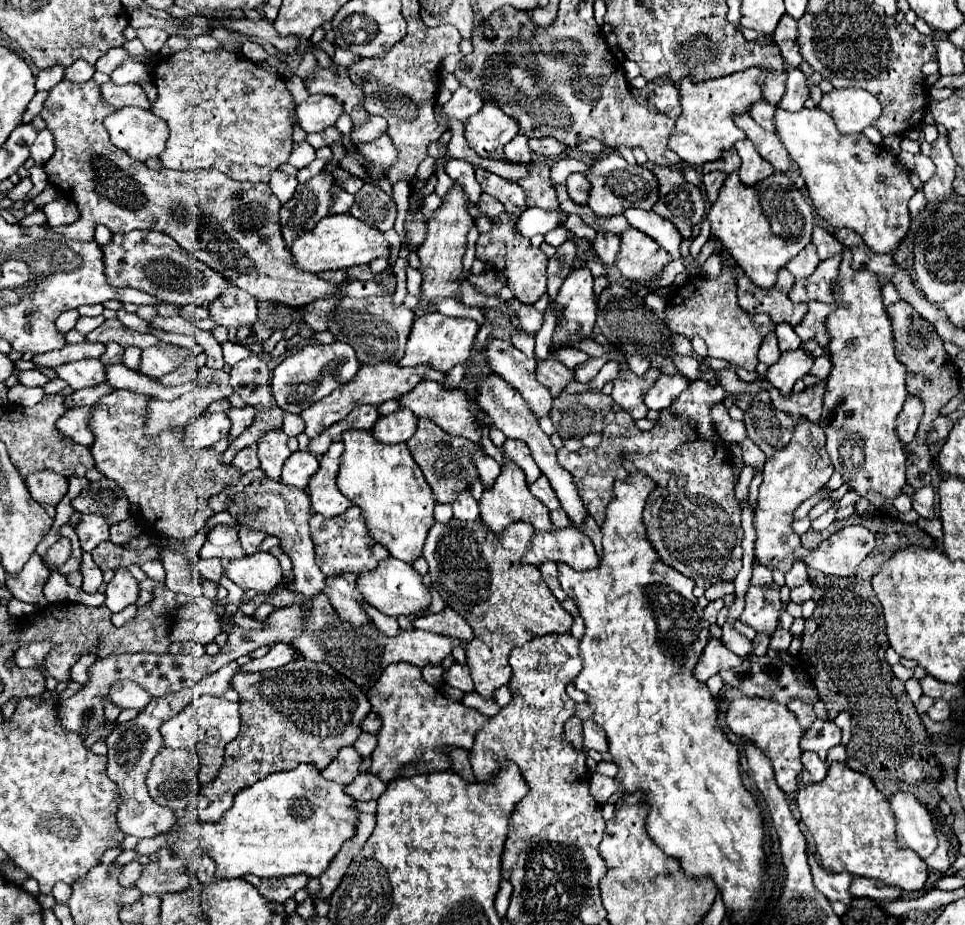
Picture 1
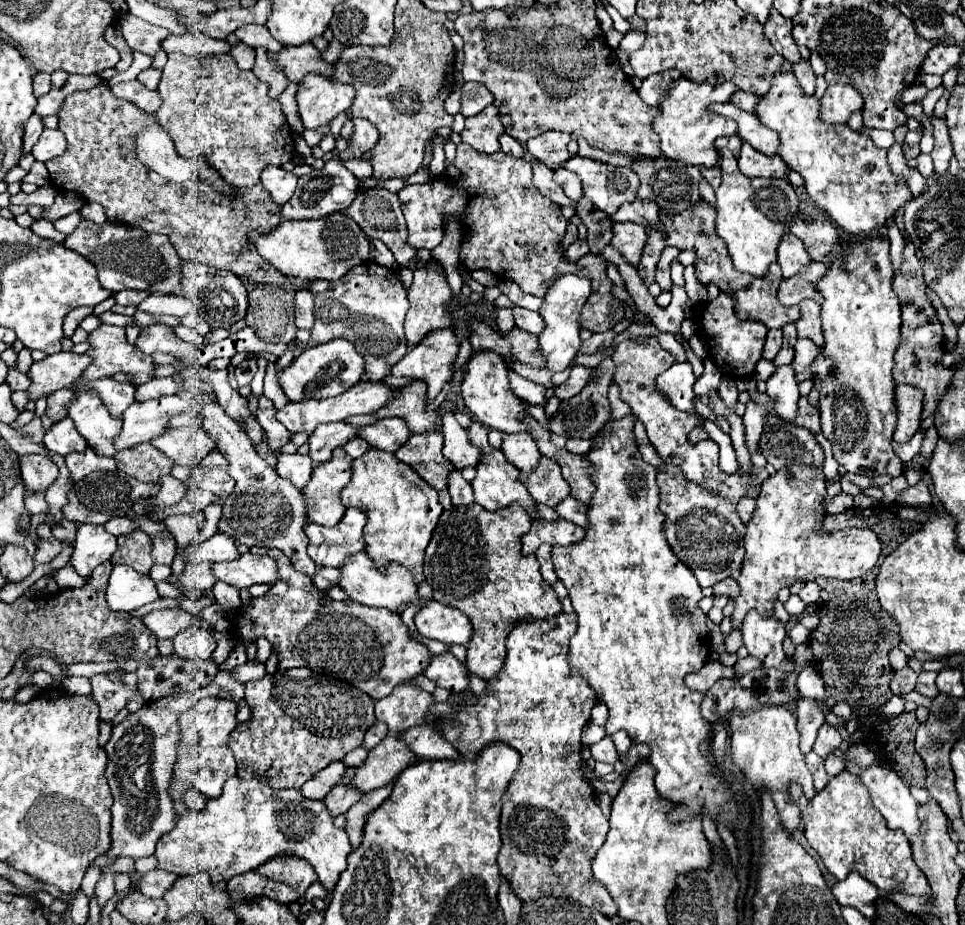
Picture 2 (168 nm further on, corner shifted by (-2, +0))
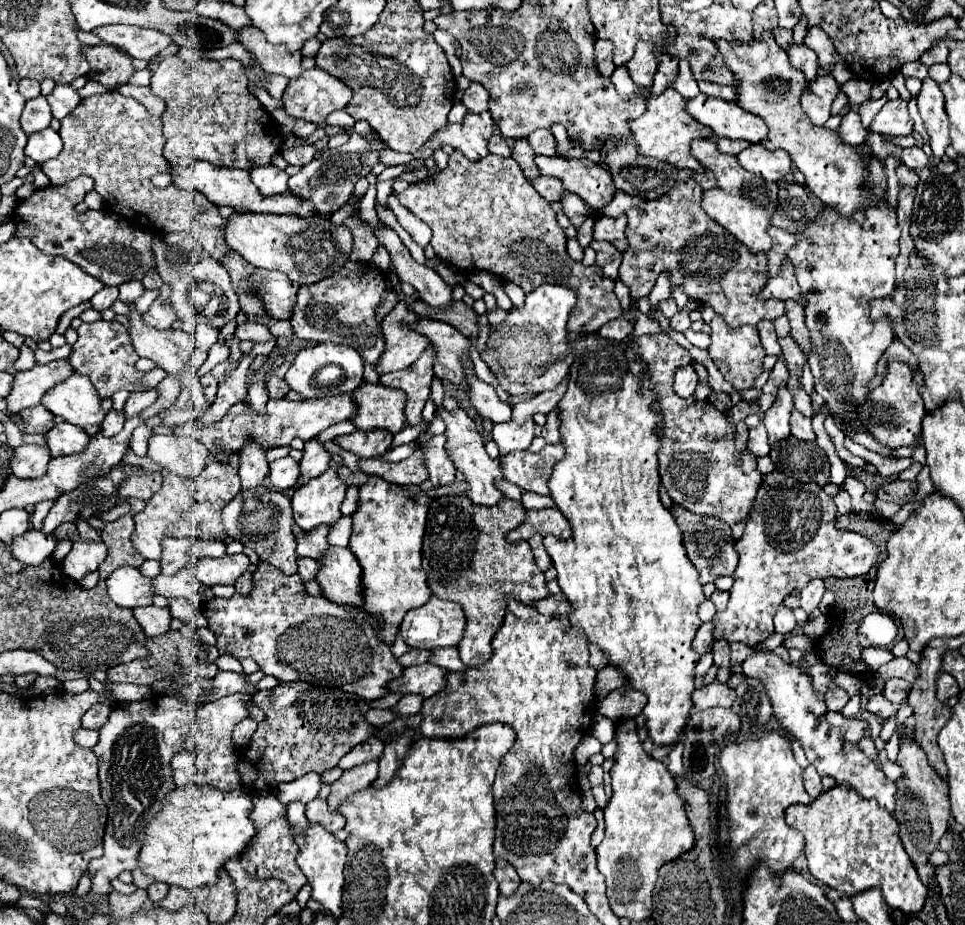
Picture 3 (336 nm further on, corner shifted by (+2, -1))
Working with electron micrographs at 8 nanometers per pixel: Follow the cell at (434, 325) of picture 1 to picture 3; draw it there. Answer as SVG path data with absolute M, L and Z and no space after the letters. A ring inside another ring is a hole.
M427 348L415 364L411 364L405 370L389 372L379 378L379 382L387 388L399 388L407 394L407 404L405 404L405 426L417 426L421 422L421 412L423 406L429 398L429 384L433 380L433 364L435 360L435 350Z

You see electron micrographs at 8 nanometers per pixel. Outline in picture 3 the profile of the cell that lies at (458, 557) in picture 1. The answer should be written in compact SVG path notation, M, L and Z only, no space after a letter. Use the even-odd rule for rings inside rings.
M443 496L443 498L431 500L427 524L425 524L425 536L423 536L423 570L427 572L427 584L431 592L443 600L459 602L465 612L467 624L457 650L467 668L479 666L493 654L491 640L493 640L493 634L503 624L503 612L507 606L503 596L513 594L521 598L521 602L533 602L549 594L545 586L545 576L537 568L529 544L523 540L507 542L505 538L509 530L521 524L521 520L525 520L523 504L509 498L501 498L495 506L477 506L467 496Z

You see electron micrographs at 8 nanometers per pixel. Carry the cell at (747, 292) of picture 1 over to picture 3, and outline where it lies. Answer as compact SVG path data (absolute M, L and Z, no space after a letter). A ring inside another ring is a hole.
M695 180L677 182L667 194L663 194L657 200L643 200L639 206L629 208L625 214L629 218L625 236L627 236L627 250L623 252L623 262L619 268L621 280L631 288L631 298L639 300L643 296L649 296L649 292L655 286L655 280L661 272L669 272L671 288L681 288L689 298L711 306L731 328L739 326L757 326L759 320L775 320L785 314L785 304L779 300L759 300L757 294L769 280L767 272L767 260L763 252L749 252L745 244L735 240L723 226L719 226L713 218L705 214L701 208L701 186Z

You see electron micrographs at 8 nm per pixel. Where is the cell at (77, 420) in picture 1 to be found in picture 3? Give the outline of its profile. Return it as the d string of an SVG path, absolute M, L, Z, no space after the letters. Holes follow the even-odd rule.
M57 424L53 430L45 434L47 446L51 450L51 456L69 456L85 450L85 444L89 442L89 436L83 428L77 428L75 424Z

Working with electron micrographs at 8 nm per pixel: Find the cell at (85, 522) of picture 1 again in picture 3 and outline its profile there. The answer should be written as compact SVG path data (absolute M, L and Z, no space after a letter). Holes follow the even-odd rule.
M79 540L73 544L71 552L63 560L65 574L73 580L85 578L89 572L97 570L99 564L105 560L105 544L103 542L85 542Z

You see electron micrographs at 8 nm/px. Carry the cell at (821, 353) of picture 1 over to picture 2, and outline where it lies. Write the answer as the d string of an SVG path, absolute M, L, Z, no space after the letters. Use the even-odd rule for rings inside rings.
M797 339L797 343L795 343L795 359L793 359L793 369L795 369L797 381L813 379L811 365L817 359L819 353L821 353L821 349L811 339Z

